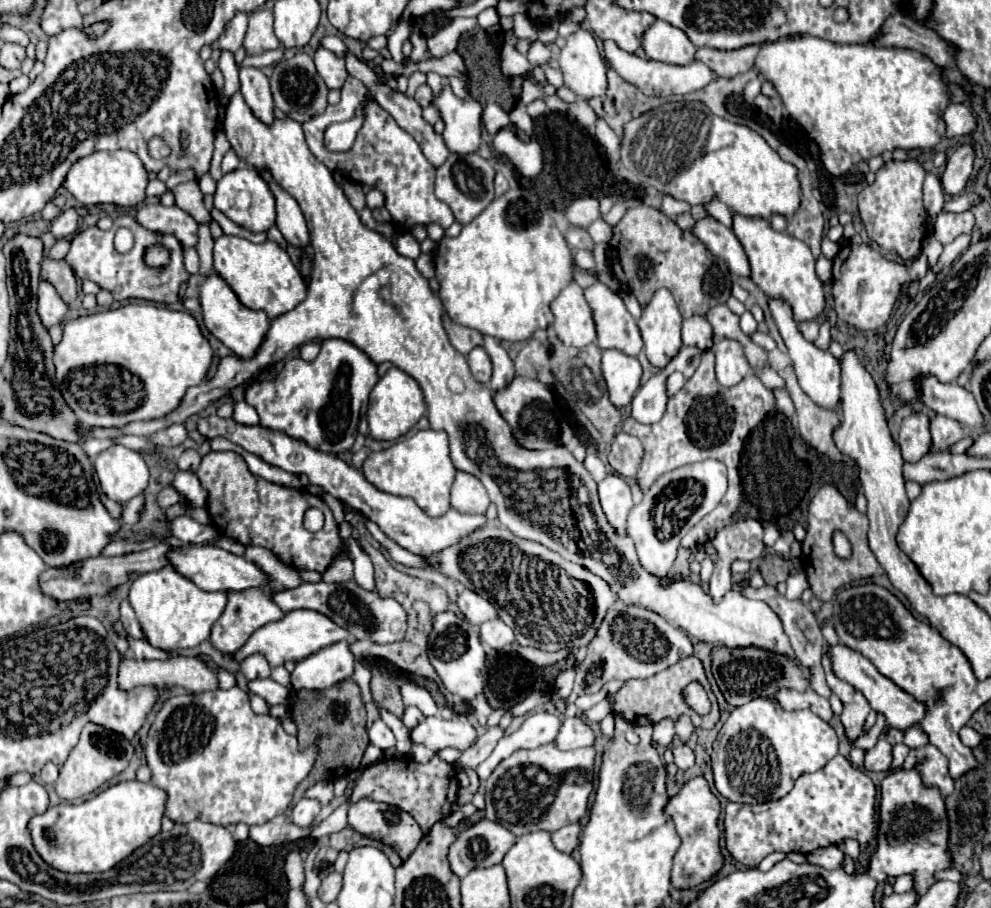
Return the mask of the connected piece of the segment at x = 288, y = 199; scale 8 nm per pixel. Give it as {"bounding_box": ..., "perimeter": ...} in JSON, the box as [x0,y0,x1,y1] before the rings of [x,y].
{"bounding_box":[260,172,310,250],"perimeter":[[[260,172],[268,182],[270,188],[276,196],[276,226],[282,232],[282,236],[288,240],[288,244],[296,246],[298,250],[304,250],[310,244],[310,236],[308,236],[308,226],[306,220],[302,216],[300,206],[296,204],[296,200],[292,196],[288,196],[274,180],[268,172]]]}

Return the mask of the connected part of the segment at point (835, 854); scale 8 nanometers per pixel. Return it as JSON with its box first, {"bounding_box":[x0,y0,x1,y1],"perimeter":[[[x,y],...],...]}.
{"bounding_box":[806,846,846,870],"perimeter":[[[828,846],[828,848],[818,848],[816,852],[808,854],[806,860],[810,864],[816,864],[816,866],[822,866],[826,870],[836,870],[836,868],[842,868],[844,862],[846,862],[846,854],[838,848],[838,846]]]}

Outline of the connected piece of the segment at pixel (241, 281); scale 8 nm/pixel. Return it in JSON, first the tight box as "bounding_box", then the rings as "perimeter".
{"bounding_box":[214,236,306,318],"perimeter":[[[220,236],[214,244],[214,270],[230,284],[244,306],[264,310],[270,318],[290,312],[306,298],[306,284],[298,268],[292,264],[290,256],[270,240],[254,244],[240,236]]]}

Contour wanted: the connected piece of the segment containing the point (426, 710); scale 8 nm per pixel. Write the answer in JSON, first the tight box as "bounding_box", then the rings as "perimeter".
{"bounding_box":[400,682,438,716],"perimeter":[[[412,682],[402,684],[400,690],[402,690],[402,696],[404,696],[404,704],[406,706],[410,706],[410,704],[412,706],[418,706],[424,716],[434,716],[438,712],[438,706],[434,704],[434,700],[428,694],[428,690],[424,690],[424,688],[420,688],[420,686],[412,684]]]}

